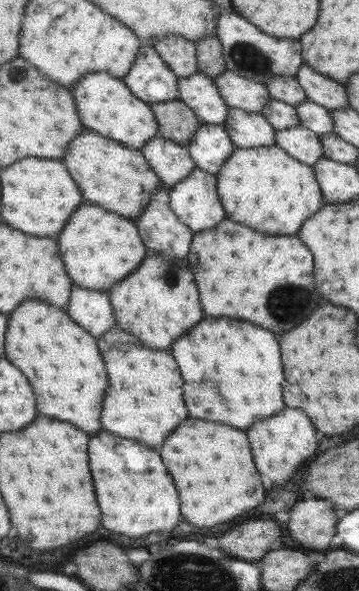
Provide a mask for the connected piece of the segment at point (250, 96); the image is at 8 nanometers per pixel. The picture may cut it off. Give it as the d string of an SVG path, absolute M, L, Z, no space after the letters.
M227 70L213 79L220 96L228 107L243 108L247 113L261 113L270 101L267 88L262 83L247 79L237 72Z

